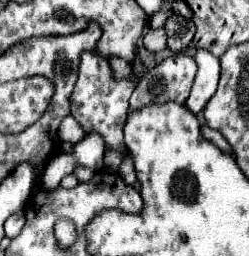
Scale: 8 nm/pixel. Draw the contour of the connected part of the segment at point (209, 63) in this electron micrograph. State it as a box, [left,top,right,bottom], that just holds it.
[186,49,220,115]

